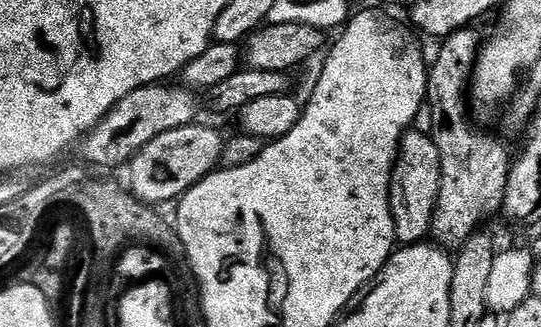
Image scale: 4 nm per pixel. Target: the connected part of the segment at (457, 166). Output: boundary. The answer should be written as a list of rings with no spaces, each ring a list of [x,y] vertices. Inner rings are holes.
[[[478,29],[453,32],[438,43],[439,51],[429,62],[427,72],[427,105],[433,112],[431,139],[437,144],[441,160],[441,184],[431,221],[430,237],[434,245],[448,252],[458,252],[480,229],[486,218],[498,215],[503,209],[507,177],[511,171],[507,146],[499,138],[478,130],[467,115],[471,71],[479,55],[481,37]]]

